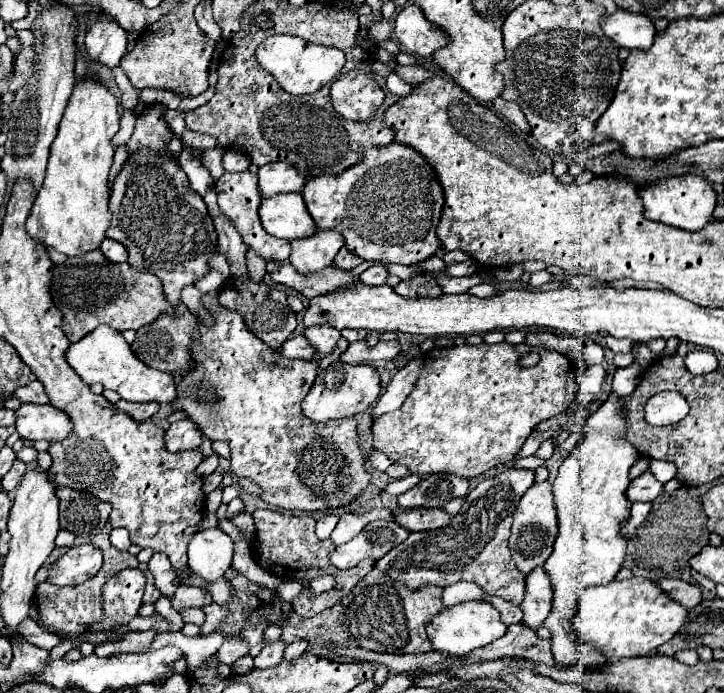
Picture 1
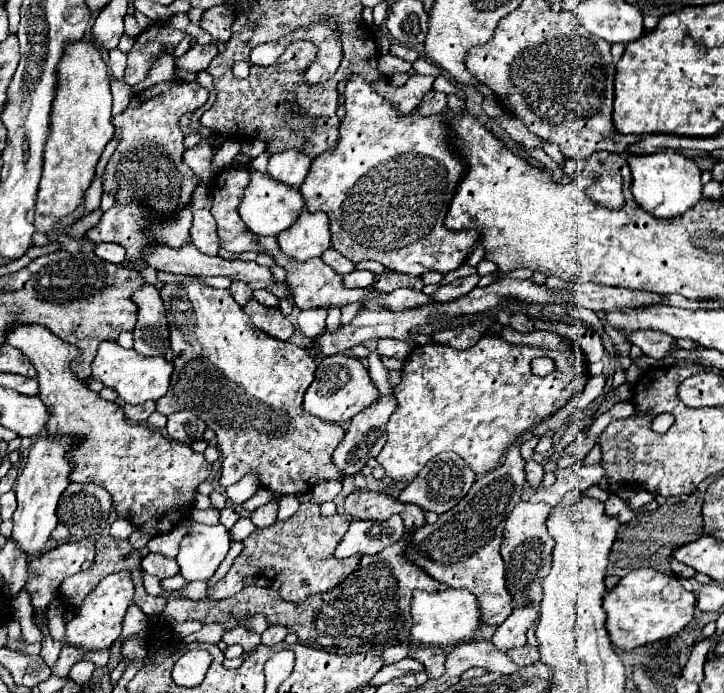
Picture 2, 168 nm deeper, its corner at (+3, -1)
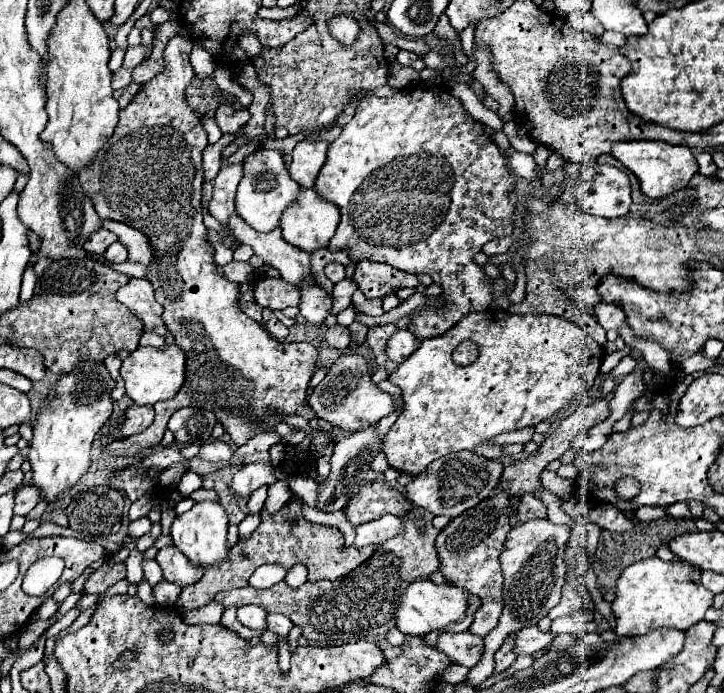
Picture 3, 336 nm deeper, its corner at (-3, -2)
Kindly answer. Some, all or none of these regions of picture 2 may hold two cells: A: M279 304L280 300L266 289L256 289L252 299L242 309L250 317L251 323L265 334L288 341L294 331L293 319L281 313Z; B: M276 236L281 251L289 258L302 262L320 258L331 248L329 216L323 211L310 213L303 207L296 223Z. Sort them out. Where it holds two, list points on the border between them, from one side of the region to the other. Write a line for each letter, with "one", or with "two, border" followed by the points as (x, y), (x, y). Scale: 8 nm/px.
A: two, border (252, 298), (266, 306), (277, 308)
B: one

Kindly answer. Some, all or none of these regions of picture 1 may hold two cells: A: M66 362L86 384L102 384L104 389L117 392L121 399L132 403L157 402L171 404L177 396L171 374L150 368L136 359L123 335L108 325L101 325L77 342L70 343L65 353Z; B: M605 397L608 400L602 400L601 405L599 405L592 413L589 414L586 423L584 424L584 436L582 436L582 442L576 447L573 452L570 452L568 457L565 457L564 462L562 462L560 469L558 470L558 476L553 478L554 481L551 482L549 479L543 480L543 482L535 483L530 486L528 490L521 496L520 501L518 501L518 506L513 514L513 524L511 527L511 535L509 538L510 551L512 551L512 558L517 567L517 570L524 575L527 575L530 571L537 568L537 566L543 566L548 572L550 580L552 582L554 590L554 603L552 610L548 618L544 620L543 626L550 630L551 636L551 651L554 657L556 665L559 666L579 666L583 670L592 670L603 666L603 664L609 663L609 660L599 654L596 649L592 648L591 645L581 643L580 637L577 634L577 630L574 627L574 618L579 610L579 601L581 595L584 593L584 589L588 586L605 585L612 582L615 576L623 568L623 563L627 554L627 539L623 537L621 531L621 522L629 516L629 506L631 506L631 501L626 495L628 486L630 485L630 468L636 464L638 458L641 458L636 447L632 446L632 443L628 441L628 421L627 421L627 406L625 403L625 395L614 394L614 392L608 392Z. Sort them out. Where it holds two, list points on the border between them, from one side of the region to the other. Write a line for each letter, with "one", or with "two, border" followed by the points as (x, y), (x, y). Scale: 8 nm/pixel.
A: one
B: two, border (553, 482), (552, 497), (557, 513), (558, 528), (551, 554), (543, 565)

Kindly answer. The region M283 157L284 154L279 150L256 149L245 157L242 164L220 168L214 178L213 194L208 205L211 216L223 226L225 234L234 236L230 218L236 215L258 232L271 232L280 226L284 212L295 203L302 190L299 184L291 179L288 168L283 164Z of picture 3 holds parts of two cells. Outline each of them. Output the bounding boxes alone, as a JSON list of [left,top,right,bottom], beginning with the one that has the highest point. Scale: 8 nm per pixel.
[[235,149,301,233],[209,164,243,236]]

